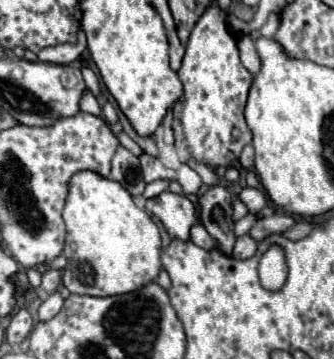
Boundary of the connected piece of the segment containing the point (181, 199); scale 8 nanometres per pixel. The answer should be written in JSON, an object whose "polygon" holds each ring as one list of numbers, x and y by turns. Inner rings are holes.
{"polygon":[[163,191,159,197,149,199,145,207,165,225,167,233,179,241,189,241,191,227,199,223,195,205,185,195]]}

